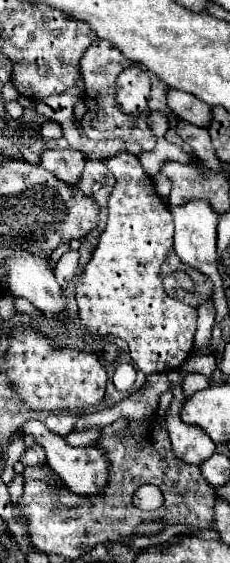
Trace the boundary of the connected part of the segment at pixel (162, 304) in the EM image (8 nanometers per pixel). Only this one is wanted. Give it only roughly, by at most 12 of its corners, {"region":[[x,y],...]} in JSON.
{"region":[[135,155],[77,281],[79,321],[146,375],[187,361],[197,309],[159,267],[173,219]]}

